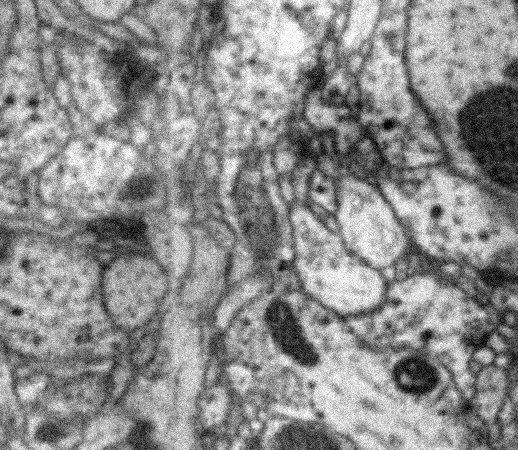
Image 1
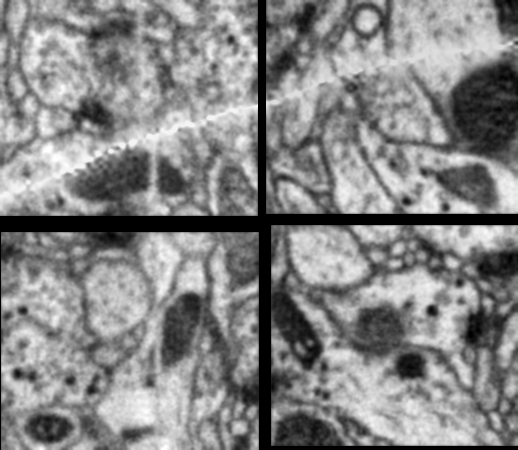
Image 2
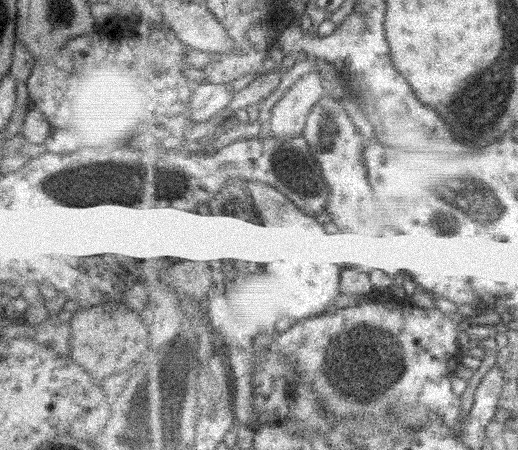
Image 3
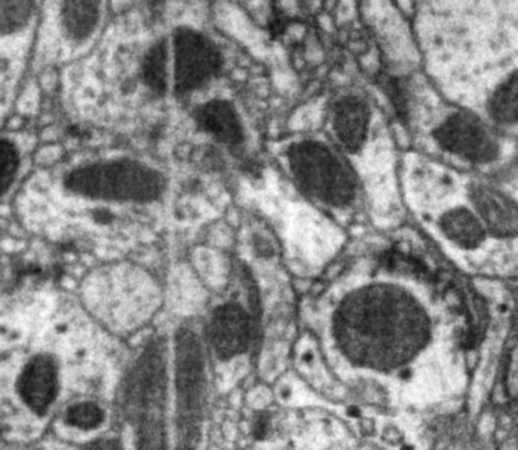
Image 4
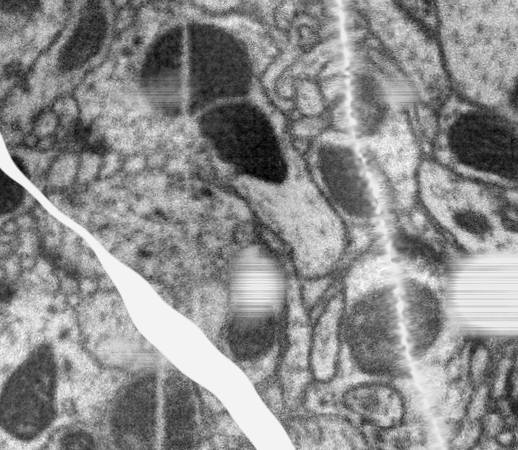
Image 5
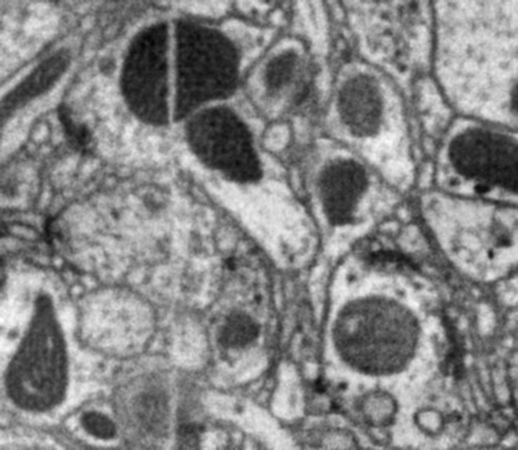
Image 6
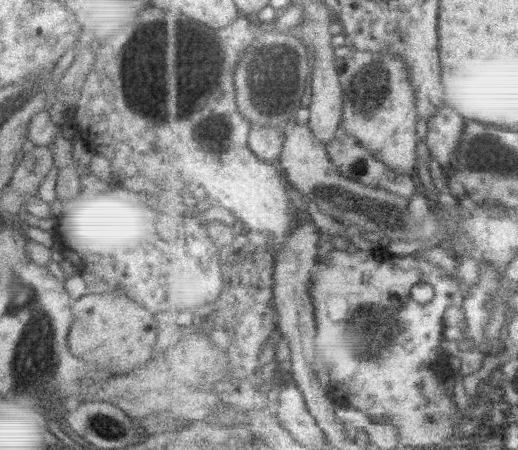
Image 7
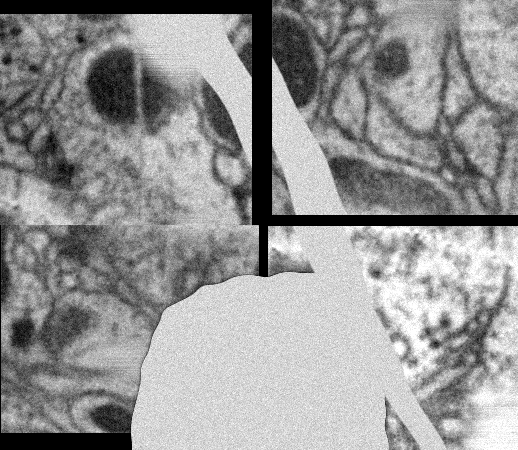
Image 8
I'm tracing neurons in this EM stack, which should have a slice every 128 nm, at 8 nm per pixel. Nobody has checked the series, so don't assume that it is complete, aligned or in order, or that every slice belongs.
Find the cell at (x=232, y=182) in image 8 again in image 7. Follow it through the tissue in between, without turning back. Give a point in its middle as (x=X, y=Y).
(x=268, y=143)

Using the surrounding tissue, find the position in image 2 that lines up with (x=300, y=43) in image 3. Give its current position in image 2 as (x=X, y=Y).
(x=302, y=43)

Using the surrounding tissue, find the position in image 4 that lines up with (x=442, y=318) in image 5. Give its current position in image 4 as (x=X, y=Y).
(x=428, y=324)

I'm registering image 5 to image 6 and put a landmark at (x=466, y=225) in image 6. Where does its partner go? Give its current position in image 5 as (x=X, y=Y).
(x=475, y=211)

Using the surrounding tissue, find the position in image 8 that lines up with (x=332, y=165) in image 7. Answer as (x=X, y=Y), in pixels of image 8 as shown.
(x=355, y=143)

